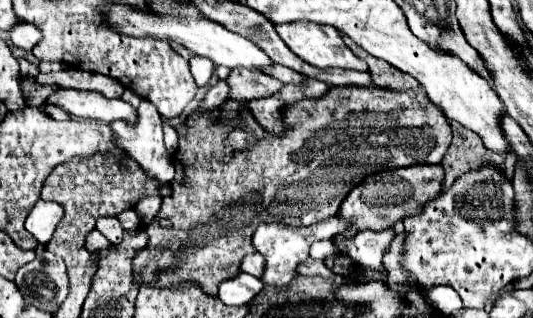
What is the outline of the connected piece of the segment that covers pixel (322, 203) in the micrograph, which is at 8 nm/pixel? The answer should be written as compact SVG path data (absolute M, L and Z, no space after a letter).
M332 87L330 93L326 97L322 97L322 101L316 101L316 103L304 103L302 105L294 105L294 109L286 109L286 121L290 121L290 125L294 125L294 129L290 131L290 135L286 137L270 137L270 133L264 133L262 139L258 139L248 151L232 151L226 143L224 143L224 135L226 135L226 127L214 127L212 123L200 123L200 113L206 113L202 109L196 109L188 119L186 119L186 125L188 125L188 133L186 137L180 137L180 147L178 151L174 153L174 167L176 167L176 177L172 181L172 197L164 197L162 201L162 209L160 209L160 215L158 217L164 217L170 221L170 227L160 227L158 219L154 223L150 223L146 227L146 233L148 233L148 247L142 249L142 253L138 253L138 257L134 259L134 273L138 273L138 281L140 285L148 283L148 285L158 285L158 287L166 287L166 285L174 285L174 283L180 283L184 279L196 279L206 293L210 293L212 297L216 295L218 291L218 283L222 279L230 279L230 277L236 277L240 273L240 261L244 259L244 255L248 253L254 253L254 247L252 247L252 235L254 235L254 229L260 225L260 223L266 223L266 221L276 221L276 223L284 223L284 225L314 225L316 221L322 221L322 217L330 217L330 215L336 215L342 201L346 199L346 195L364 179L368 177L368 173L376 173L380 169L396 169L396 167L410 167L410 165L422 165L422 163L432 163L432 165L438 165L442 163L442 157L444 153L448 151L450 143L452 143L452 129L450 129L450 123L446 121L446 115L442 113L442 109L438 109L428 97L426 97L426 91L422 87L418 89L408 89L408 91L396 91L396 89L374 89L374 87Z

